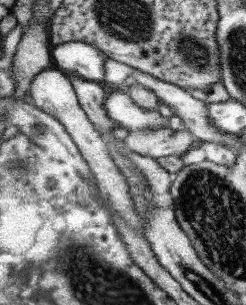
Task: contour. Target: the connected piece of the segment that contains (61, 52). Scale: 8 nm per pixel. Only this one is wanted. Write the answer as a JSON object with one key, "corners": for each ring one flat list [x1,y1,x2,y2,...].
{"corners":[[70,41,53,46,54,65,65,73,73,73,83,79,104,84,107,54,84,41]]}

